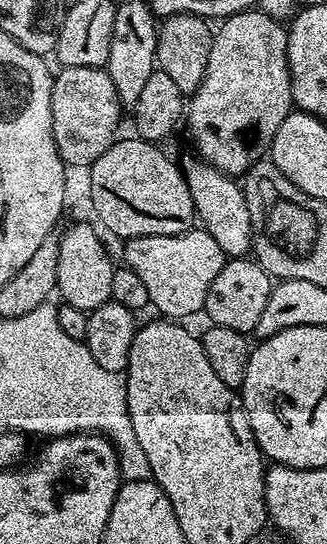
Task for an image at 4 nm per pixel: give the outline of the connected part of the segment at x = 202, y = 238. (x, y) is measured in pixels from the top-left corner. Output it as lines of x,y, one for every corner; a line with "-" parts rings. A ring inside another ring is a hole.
204,229
184,231
178,235
135,237
128,240
124,247
124,266
139,273
139,278
147,288
152,310
157,310
158,316
170,321
185,321
188,315
204,308
207,289
211,289
211,281
219,277
219,269
223,269
227,262
215,237
211,237
211,233

